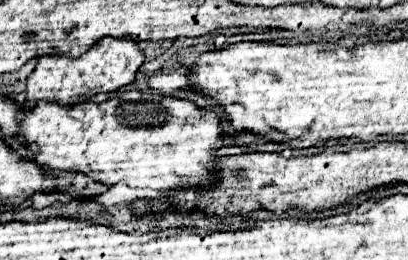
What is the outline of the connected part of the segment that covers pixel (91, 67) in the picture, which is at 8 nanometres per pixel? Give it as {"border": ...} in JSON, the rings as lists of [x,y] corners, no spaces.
{"border":[[[111,38],[105,42],[107,42],[105,46],[93,46],[79,58],[41,56],[35,70],[27,78],[23,108],[31,110],[31,108],[35,108],[35,104],[39,100],[55,102],[55,104],[63,104],[63,106],[75,106],[99,92],[115,92],[115,90],[127,86],[129,82],[133,82],[139,66],[145,60],[139,46],[129,38],[123,38],[123,40]]]}

